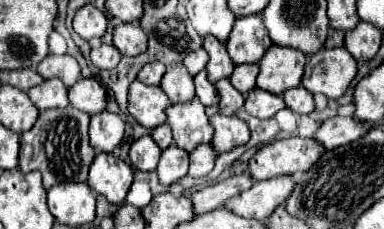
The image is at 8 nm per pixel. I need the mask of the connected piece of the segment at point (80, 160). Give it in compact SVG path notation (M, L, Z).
M67 105L65 109L47 109L39 113L33 129L21 135L21 151L19 151L19 169L41 171L43 187L51 189L57 183L65 181L87 181L89 165L95 159L95 149L89 143L89 115Z

